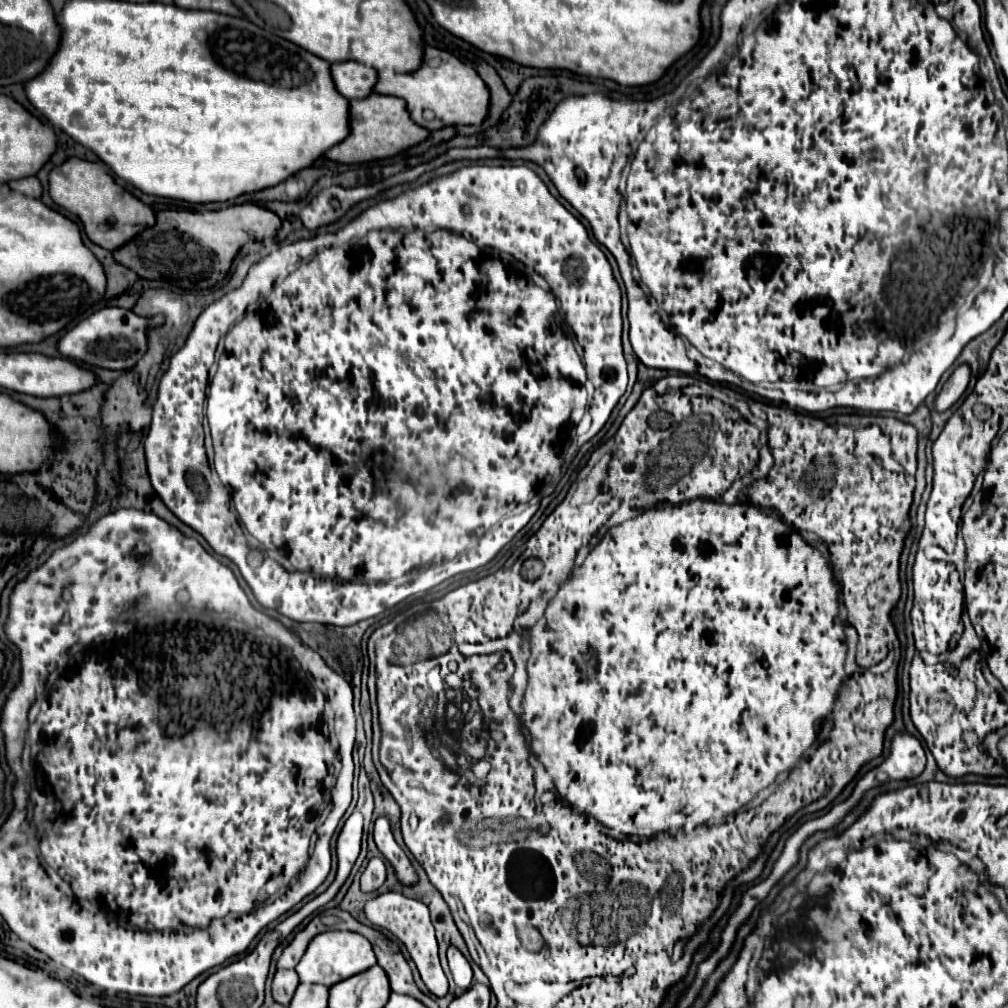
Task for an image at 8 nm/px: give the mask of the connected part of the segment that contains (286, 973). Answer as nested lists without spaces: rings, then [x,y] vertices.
[[[278,970],[272,980],[272,998],[280,1004],[288,1004],[298,986],[298,974],[294,970]]]

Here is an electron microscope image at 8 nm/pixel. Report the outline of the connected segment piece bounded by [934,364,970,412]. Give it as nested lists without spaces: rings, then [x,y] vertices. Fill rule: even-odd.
[[[962,364],[954,370],[954,374],[942,386],[940,394],[934,400],[934,410],[936,412],[946,412],[964,394],[968,382],[970,382],[970,368],[966,364]]]

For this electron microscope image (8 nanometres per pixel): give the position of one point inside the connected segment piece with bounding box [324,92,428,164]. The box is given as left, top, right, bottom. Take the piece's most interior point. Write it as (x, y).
(374, 120)

